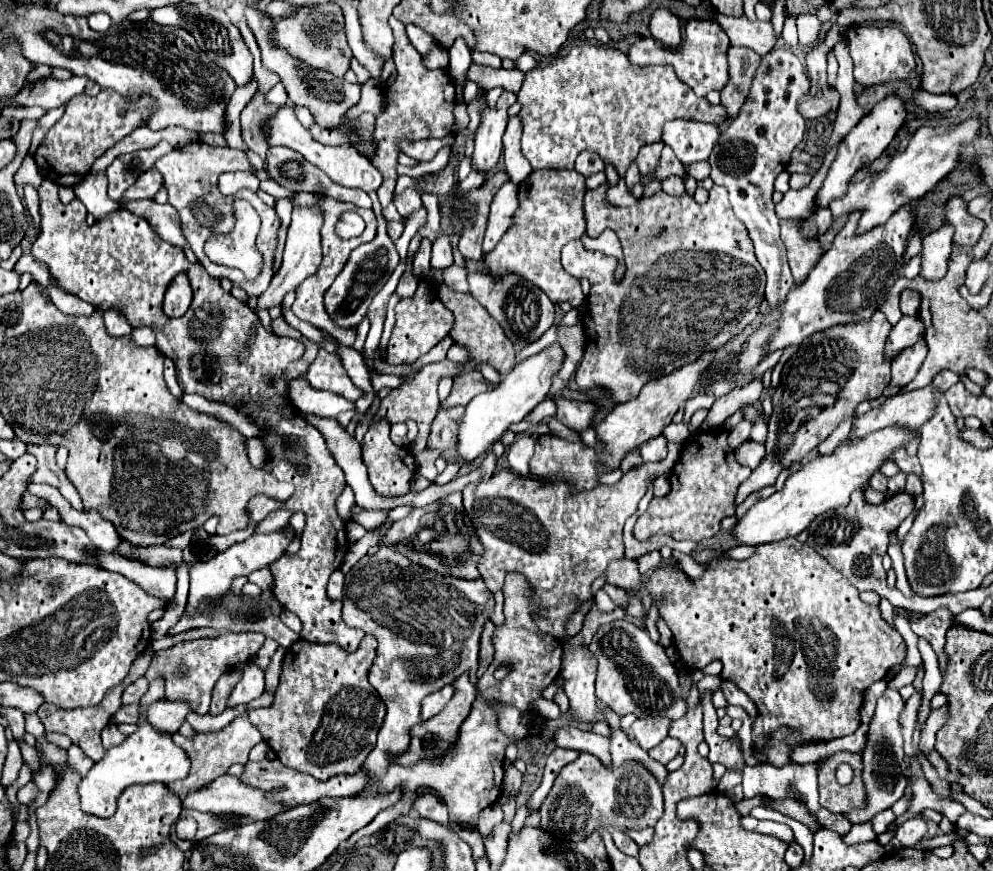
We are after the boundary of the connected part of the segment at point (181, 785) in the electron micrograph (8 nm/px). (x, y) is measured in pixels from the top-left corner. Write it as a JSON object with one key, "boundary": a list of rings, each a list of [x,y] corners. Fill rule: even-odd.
{"boundary":[[[263,691],[263,695],[261,695],[259,699],[255,699],[253,703],[247,705],[247,711],[245,711],[243,715],[235,717],[235,719],[233,719],[227,727],[223,727],[221,731],[195,733],[193,739],[187,739],[187,737],[175,733],[175,735],[173,735],[173,741],[179,743],[179,745],[185,749],[185,753],[189,755],[189,759],[191,759],[191,769],[189,769],[189,775],[187,775],[185,779],[169,783],[169,789],[171,789],[179,799],[185,799],[185,795],[187,795],[189,791],[195,791],[195,789],[199,789],[199,787],[211,783],[213,779],[225,775],[227,769],[229,769],[233,763],[247,763],[249,751],[261,741],[261,733],[257,731],[257,727],[253,727],[253,725],[249,723],[247,713],[253,711],[253,709],[259,709],[259,707],[269,707],[269,705],[273,705],[273,695],[275,695],[275,691]]]}

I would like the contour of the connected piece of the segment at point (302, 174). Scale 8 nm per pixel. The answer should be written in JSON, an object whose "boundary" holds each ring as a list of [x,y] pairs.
{"boundary":[[[269,147],[269,155],[265,161],[265,169],[273,181],[287,187],[289,191],[323,191],[327,197],[339,201],[351,201],[359,207],[371,207],[371,199],[361,189],[347,189],[333,183],[323,171],[313,167],[303,155],[297,155],[289,147]]]}

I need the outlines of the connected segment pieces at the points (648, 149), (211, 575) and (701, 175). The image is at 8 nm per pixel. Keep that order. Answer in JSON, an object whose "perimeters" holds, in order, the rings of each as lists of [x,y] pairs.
{"perimeters":[[[[657,141],[657,143],[651,143],[651,145],[641,147],[641,151],[637,155],[637,165],[639,165],[639,171],[641,171],[641,183],[643,185],[647,185],[651,181],[649,175],[653,173],[653,169],[659,163],[661,149],[663,149],[663,141]]],[[[291,525],[273,531],[273,533],[255,533],[249,539],[231,545],[227,551],[217,553],[217,557],[213,557],[207,563],[197,563],[191,567],[191,589],[189,589],[189,603],[187,603],[187,613],[195,615],[197,613],[197,605],[201,599],[219,599],[223,593],[227,593],[231,589],[231,581],[239,575],[249,575],[255,569],[267,567],[269,563],[273,563],[275,559],[279,559],[287,545],[291,543],[293,537],[293,529]]],[[[699,161],[699,163],[693,163],[693,165],[685,165],[685,171],[695,177],[697,181],[709,177],[709,163],[707,161]]]]}

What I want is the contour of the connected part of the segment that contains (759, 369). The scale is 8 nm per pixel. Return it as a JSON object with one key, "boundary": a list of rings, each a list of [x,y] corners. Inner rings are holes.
{"boundary":[[[777,350],[773,353],[770,353],[766,359],[764,359],[755,369],[753,373],[753,378],[757,378],[760,375],[763,375],[769,369],[772,369],[780,360],[780,357],[783,354],[783,350]]]}

